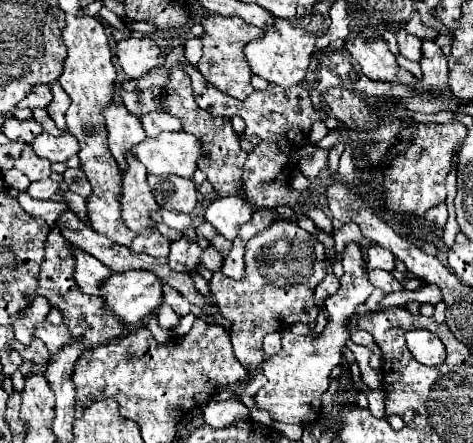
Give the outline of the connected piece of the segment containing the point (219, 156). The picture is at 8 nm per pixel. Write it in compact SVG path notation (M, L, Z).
M174 64L168 70L168 84L160 102L160 110L180 118L182 130L196 136L202 144L202 160L198 160L198 168L208 176L208 182L214 186L218 196L238 194L242 190L242 168L246 162L246 152L240 148L238 134L232 130L228 116L212 116L196 104L190 88L190 76L184 72L182 64Z

